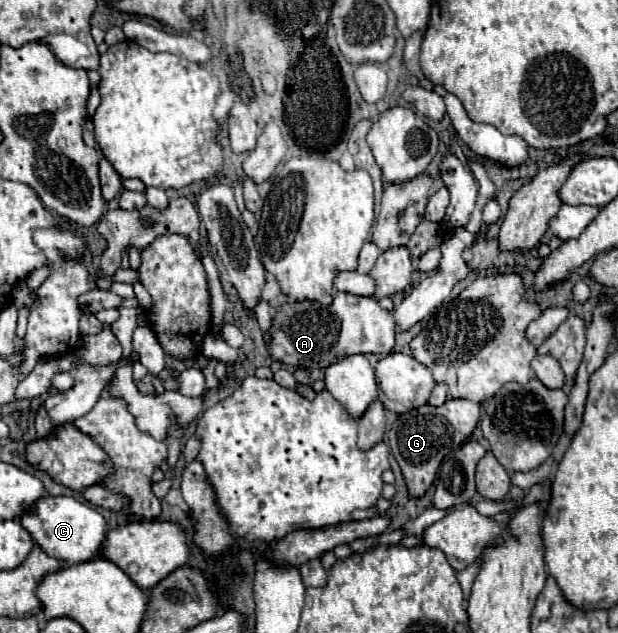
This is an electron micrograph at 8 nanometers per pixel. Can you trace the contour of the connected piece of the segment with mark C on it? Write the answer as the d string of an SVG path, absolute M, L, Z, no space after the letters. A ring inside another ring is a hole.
M40 497L32 509L20 515L20 521L24 529L28 529L32 541L44 553L48 553L48 557L66 561L70 565L96 557L106 531L104 517L94 507L84 505L74 497Z

